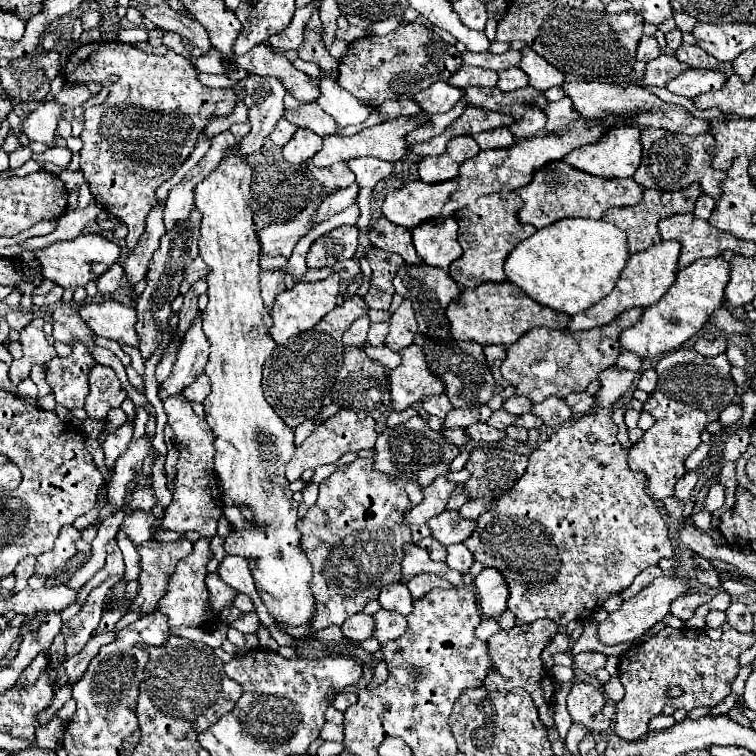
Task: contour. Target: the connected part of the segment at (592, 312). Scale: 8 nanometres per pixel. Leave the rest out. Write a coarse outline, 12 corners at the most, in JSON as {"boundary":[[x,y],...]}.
{"boundary":[[678,241],[634,253],[610,295],[570,319],[568,331],[612,323],[654,305],[672,285]]}

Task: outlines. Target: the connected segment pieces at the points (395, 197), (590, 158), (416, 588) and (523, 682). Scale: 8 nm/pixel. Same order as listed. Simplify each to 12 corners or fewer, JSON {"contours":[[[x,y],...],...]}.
{"contours":[[[456,177],[388,193],[382,213],[412,229],[440,217]],[[620,127],[564,161],[600,177],[632,177],[640,129]],[[432,573],[416,575],[406,581],[412,599],[420,599],[434,587],[450,583]],[[554,621],[518,623],[488,639],[484,687],[526,689],[554,725],[554,683],[540,653]]]}

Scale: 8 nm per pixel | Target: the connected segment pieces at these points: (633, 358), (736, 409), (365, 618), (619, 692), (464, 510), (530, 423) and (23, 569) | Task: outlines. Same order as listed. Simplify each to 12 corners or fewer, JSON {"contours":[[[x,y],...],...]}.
{"contours":[[[622,351],[618,369],[634,373],[640,369],[642,359],[630,351]],[[728,405],[720,413],[724,427],[742,417],[740,405]],[[356,613],[340,631],[352,641],[366,641],[374,633],[370,615]],[[618,677],[604,685],[610,703],[622,701],[624,687]],[[490,497],[470,499],[460,507],[460,517],[478,519],[490,509]],[[524,413],[514,425],[524,429],[542,427],[542,421],[532,413]],[[26,555],[14,569],[12,595],[28,587],[34,575],[36,555]]]}

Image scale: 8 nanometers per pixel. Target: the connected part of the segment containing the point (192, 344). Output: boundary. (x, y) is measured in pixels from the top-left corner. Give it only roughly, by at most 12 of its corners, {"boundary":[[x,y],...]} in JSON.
{"boundary":[[202,311],[186,331],[160,399],[180,393],[202,375],[210,343],[202,331]]}

